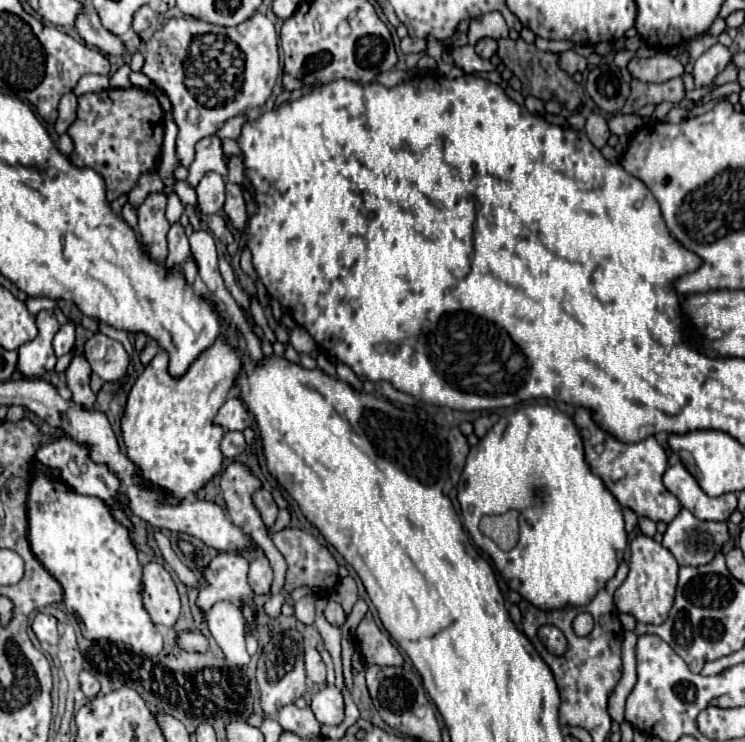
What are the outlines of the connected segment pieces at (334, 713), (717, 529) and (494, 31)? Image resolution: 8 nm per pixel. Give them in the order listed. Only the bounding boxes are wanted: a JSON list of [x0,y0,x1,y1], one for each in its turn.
[[312,687,344,725],[664,509,728,565],[468,13,508,45]]

